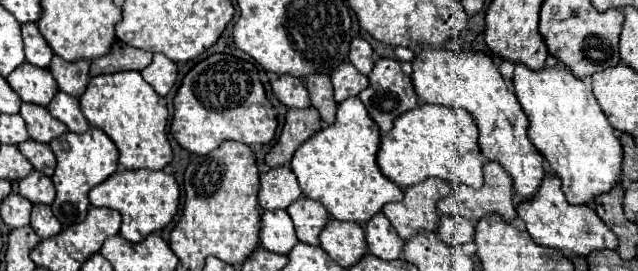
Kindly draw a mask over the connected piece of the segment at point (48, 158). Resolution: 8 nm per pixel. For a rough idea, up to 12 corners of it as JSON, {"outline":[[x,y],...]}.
{"outline":[[36,140],[18,144],[18,150],[42,174],[52,176],[56,158],[48,144]]}

